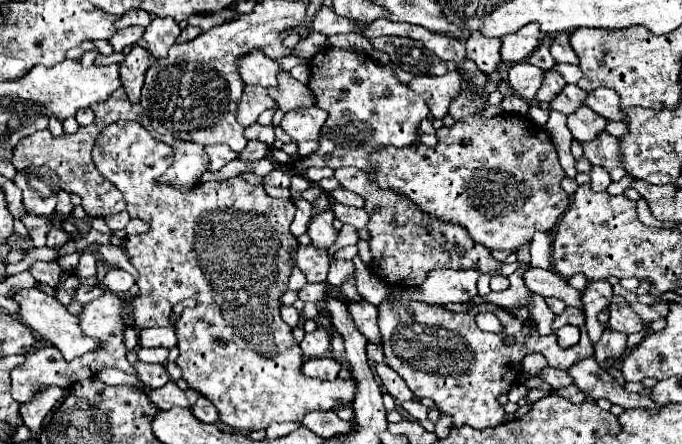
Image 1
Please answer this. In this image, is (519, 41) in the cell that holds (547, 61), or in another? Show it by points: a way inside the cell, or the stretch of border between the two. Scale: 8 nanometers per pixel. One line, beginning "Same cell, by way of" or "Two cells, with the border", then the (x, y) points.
Two cells, with the border (526, 60), (527, 57), (530, 57), (539, 48), (539, 45), (541, 44), (541, 41), (543, 40), (544, 36)

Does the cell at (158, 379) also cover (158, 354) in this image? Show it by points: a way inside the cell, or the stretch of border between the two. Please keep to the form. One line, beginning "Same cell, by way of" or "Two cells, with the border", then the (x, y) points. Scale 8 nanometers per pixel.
Two cells, with the border (139, 361), (150, 364), (158, 363), (161, 365), (165, 365)

